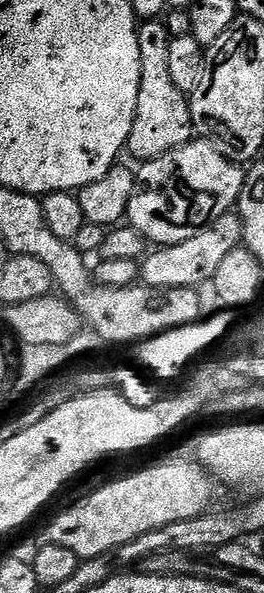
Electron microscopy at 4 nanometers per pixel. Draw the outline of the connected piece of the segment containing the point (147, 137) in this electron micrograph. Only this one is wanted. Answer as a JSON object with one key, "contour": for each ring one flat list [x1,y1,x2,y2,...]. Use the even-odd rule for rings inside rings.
{"contour":[[160,18,142,22,138,26,137,36,141,80,139,101,135,105,135,121,131,125,127,151,128,154,133,154,137,161,144,161,163,157,163,153,171,153,171,149,179,149,187,145,194,138,195,132,189,108,189,96,175,86,175,81,167,69,173,36]]}

